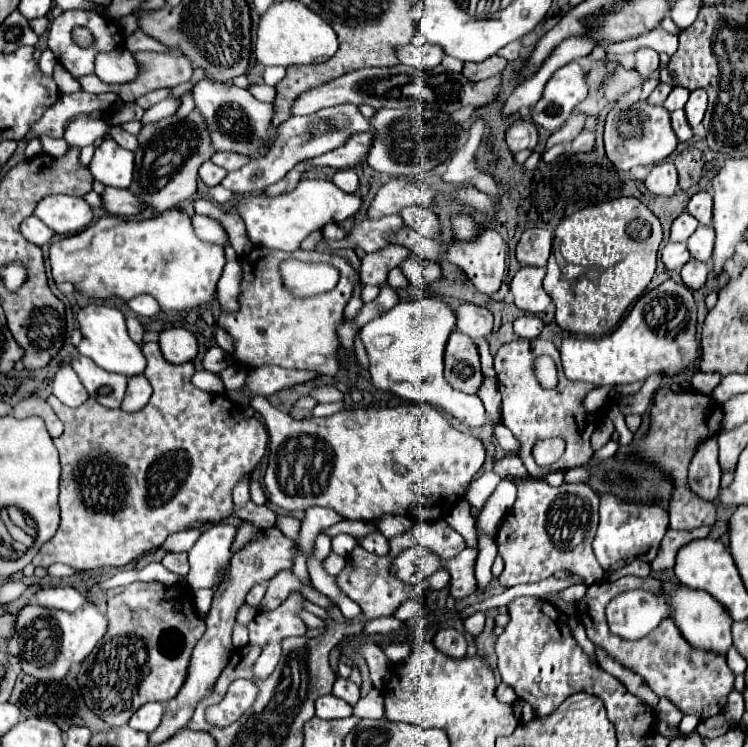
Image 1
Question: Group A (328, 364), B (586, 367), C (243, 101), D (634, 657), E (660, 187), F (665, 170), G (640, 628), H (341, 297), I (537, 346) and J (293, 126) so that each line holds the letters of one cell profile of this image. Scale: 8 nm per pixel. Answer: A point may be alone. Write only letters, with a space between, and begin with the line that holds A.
A H
B
C
D
E F
G
I
J

